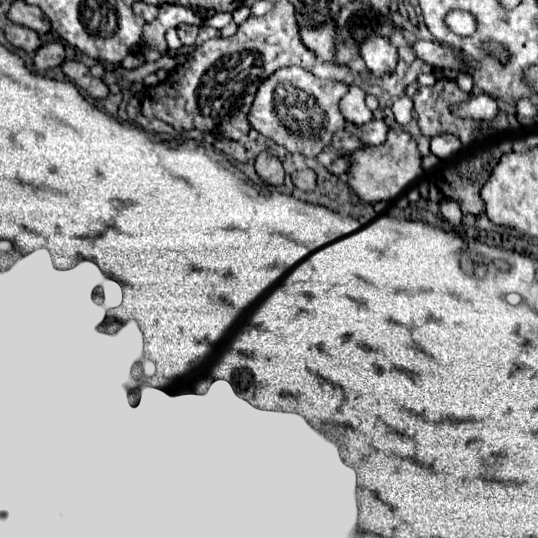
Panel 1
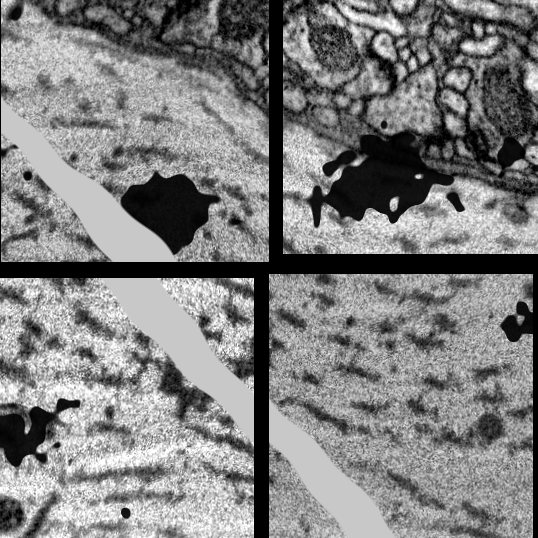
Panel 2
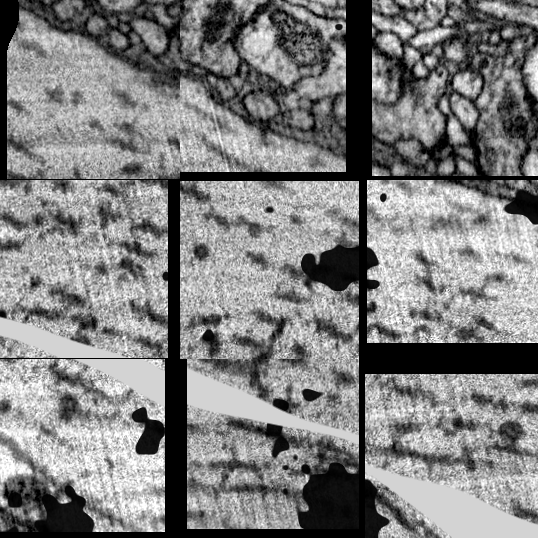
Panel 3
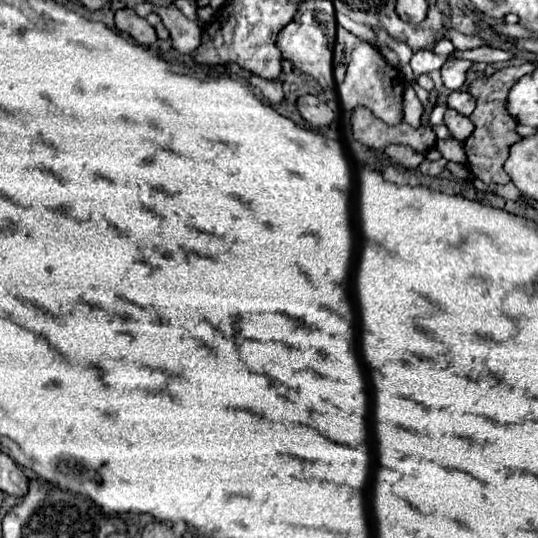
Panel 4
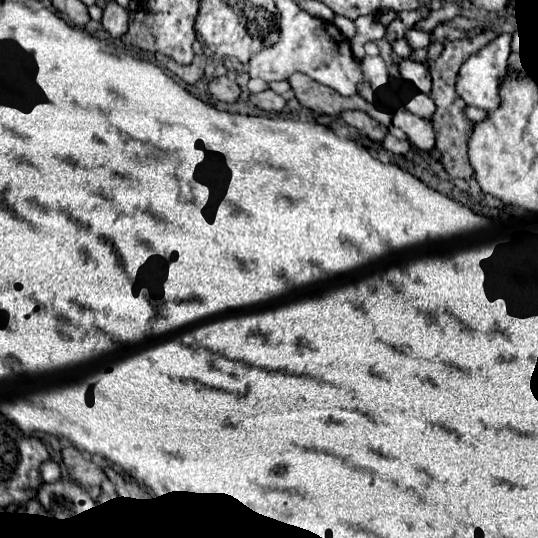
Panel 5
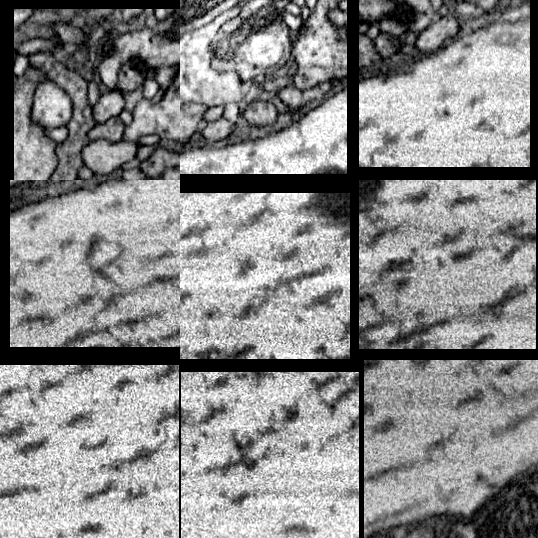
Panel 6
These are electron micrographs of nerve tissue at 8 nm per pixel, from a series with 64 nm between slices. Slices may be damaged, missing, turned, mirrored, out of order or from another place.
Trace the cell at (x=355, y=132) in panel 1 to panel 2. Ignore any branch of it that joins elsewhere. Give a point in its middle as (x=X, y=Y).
(x=400, y=71)

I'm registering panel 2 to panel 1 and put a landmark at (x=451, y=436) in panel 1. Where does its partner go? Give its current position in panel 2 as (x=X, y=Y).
(x=454, y=395)

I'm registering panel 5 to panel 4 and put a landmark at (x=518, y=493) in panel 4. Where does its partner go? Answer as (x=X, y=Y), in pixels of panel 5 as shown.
(x=462, y=437)

